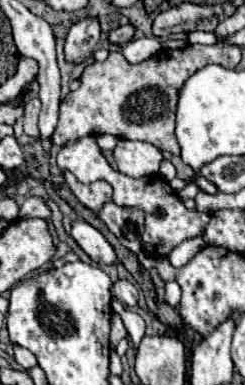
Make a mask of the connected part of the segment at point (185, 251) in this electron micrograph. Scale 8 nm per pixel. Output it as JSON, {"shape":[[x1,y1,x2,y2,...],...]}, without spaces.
{"shape":[[195,237,195,239,187,239,183,241,179,247,175,247,171,253,169,253,169,261,173,267,183,267,199,249,203,249,203,239,201,237]]}

